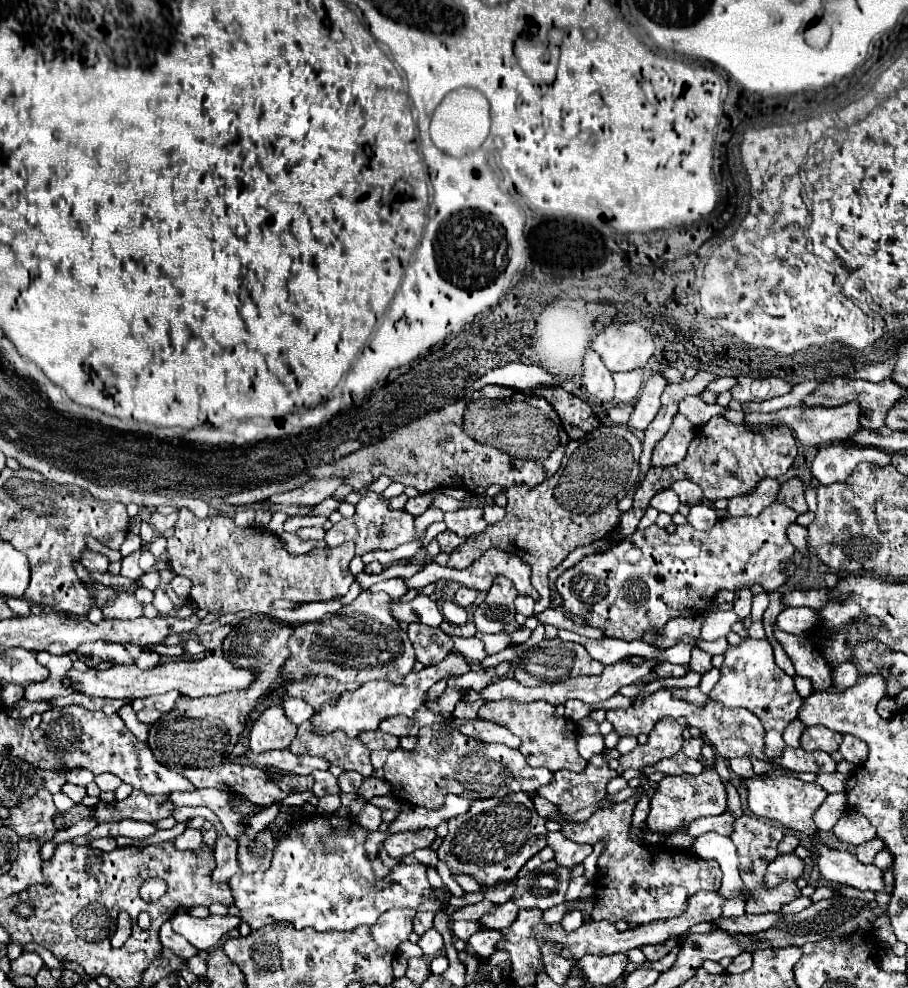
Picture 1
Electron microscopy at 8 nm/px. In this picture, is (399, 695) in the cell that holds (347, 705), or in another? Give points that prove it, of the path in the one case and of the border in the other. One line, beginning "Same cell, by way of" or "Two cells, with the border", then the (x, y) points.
Same cell, by way of (373, 708)

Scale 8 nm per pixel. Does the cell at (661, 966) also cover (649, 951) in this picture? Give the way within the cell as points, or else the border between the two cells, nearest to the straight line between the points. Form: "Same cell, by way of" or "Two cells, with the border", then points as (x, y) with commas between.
Two cells, with the border (646, 961), (659, 961), (662, 958), (664, 958), (674, 947), (678, 945)

